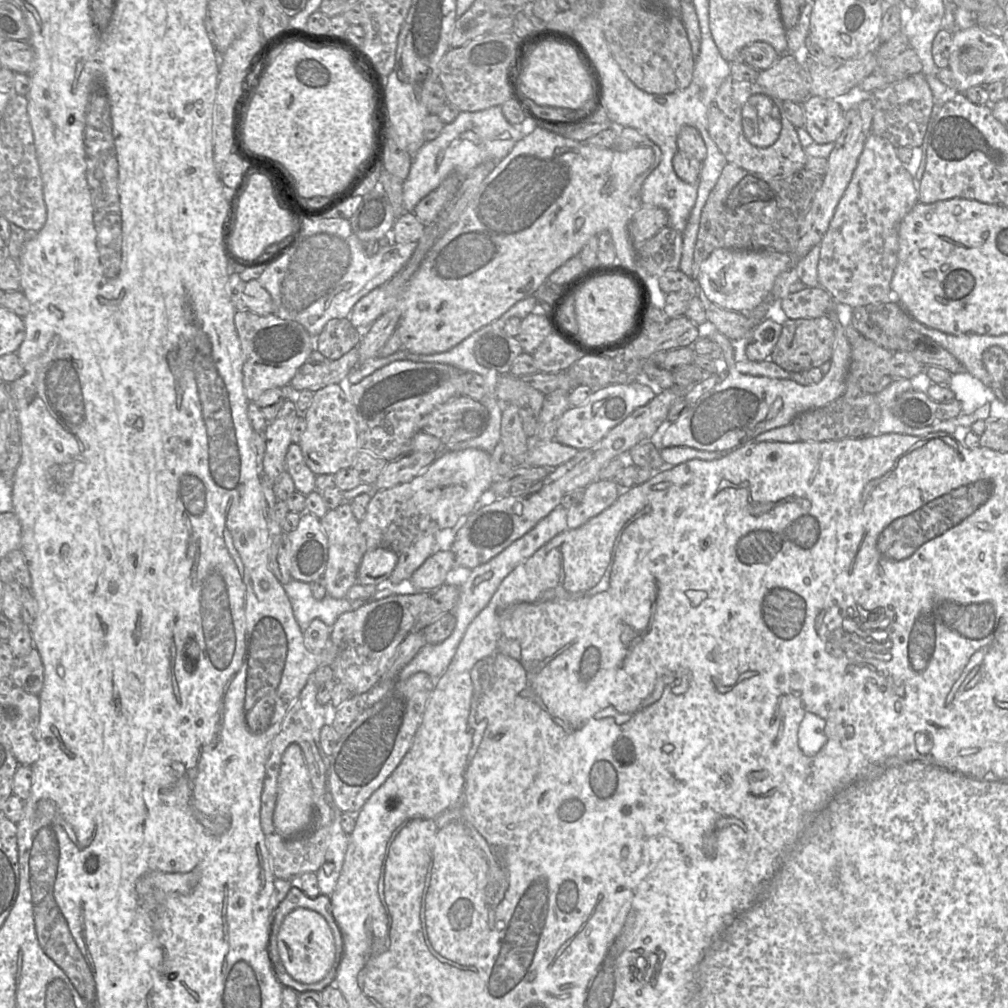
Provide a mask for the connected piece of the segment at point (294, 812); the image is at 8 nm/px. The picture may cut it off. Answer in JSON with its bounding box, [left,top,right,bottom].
[273,744,313,836]

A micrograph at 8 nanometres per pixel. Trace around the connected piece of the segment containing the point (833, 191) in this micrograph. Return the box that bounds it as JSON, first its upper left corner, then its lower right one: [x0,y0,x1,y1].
[792,98,873,262]

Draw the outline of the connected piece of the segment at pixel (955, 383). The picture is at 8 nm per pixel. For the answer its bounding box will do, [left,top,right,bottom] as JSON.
[948,371,997,415]

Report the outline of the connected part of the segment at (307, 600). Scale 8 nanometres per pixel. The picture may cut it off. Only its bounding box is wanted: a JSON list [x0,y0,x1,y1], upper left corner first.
[283,579,352,628]

